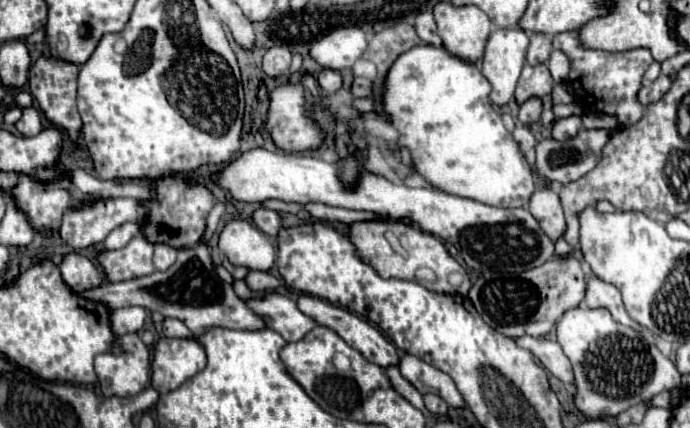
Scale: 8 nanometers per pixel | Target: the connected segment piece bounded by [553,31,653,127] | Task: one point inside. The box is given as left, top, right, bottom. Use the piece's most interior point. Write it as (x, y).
(604, 82)

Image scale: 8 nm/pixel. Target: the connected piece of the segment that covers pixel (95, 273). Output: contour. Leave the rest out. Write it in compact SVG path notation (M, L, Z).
M79 253L67 254L59 266L60 273L63 273L65 283L75 291L87 291L91 287L99 287L103 285L107 279L103 275L103 271Z

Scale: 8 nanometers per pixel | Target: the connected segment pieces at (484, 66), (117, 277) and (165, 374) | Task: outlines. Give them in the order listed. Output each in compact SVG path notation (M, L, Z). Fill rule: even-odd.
M499 29L493 31L481 61L481 73L489 79L493 91L489 99L493 105L501 107L513 99L521 67L525 63L529 37L523 29Z
M139 229L139 233L123 249L103 251L99 255L99 263L103 265L109 281L125 281L149 275L155 271L153 243L147 241L143 229Z
M161 337L153 349L151 361L151 387L159 393L169 393L181 387L187 379L203 371L207 355L203 345L191 339Z

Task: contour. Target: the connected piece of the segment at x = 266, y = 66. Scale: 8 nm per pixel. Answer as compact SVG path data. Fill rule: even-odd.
M271 47L263 55L263 71L269 77L279 77L289 71L291 65L291 53L287 47Z

